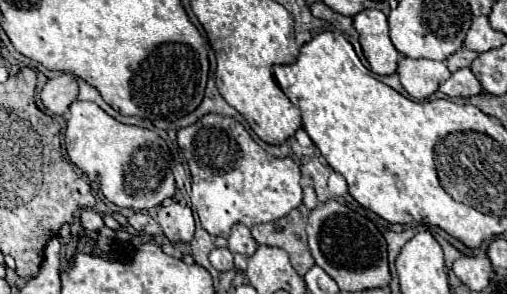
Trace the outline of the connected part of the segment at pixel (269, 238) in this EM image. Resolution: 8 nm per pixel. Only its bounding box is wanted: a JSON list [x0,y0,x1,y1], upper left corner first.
[252,205,314,275]

